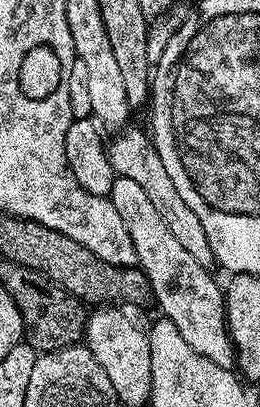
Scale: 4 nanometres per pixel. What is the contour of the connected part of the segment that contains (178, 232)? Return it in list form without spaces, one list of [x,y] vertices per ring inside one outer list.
[[[131,124],[120,129],[112,137],[116,138],[107,142],[107,155],[116,175],[134,180],[149,195],[149,200],[153,200],[153,208],[161,212],[161,220],[169,224],[169,232],[173,232],[173,236],[187,249],[189,256],[197,260],[197,264],[208,268],[214,267],[215,257],[209,248],[209,236],[205,236],[205,228],[201,228],[201,220],[197,220],[193,208],[189,208],[189,204],[181,200],[181,195],[173,185],[173,179],[169,176],[169,172],[165,172],[165,164],[161,164],[161,156],[157,152],[152,135],[146,129],[143,130],[138,130]]]

